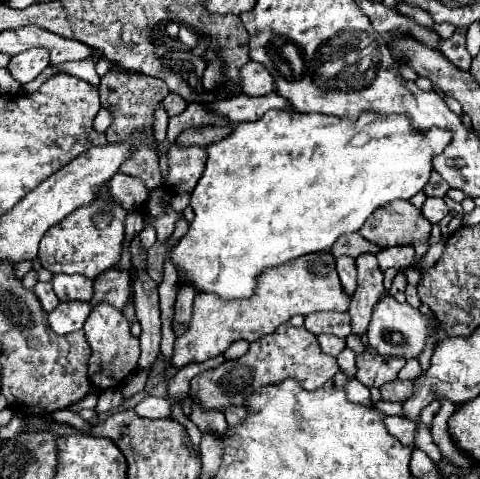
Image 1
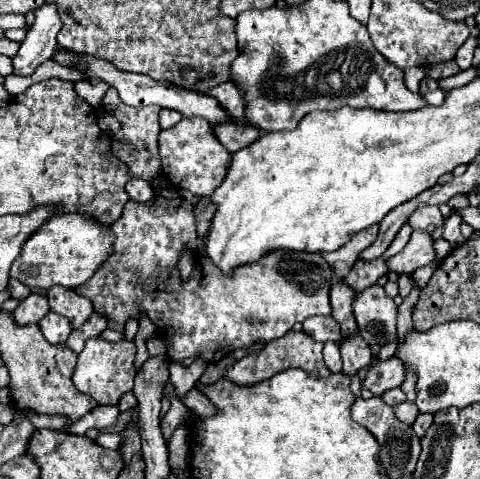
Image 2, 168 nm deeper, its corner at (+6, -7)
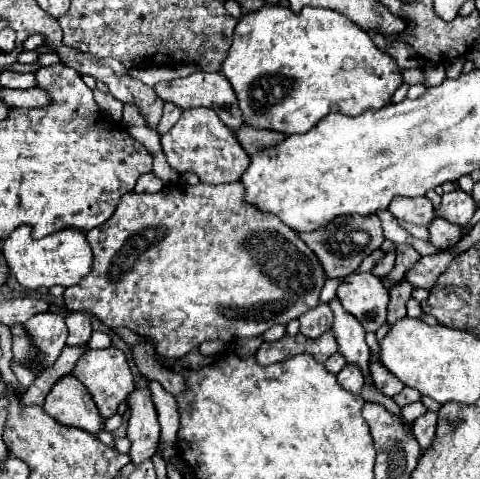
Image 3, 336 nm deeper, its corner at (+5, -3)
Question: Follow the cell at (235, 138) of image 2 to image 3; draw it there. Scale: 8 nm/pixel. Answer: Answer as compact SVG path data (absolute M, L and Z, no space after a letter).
M244 124L236 132L236 138L248 154L254 154L258 148L272 148L274 144L280 144L286 136L282 136L278 132L270 132L270 130L256 130L256 128L250 128Z

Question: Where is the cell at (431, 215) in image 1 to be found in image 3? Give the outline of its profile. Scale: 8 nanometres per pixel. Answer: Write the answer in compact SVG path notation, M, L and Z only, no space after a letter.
M422 196L422 198L394 198L390 202L390 208L388 208L396 218L400 220L406 220L406 222L414 222L414 224L424 224L428 226L430 220L434 218L434 208L432 208L432 202Z

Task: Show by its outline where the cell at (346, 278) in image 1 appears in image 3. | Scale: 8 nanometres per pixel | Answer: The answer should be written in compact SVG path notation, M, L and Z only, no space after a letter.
M334 298L330 302L330 308L334 312L334 334L336 334L336 342L340 346L340 354L346 358L346 364L354 364L362 370L364 378L368 384L372 384L372 378L370 378L370 360L372 360L372 354L370 354L370 348L364 340L364 328L362 324L350 316L350 312L346 312L342 308L342 304L338 304L338 298Z

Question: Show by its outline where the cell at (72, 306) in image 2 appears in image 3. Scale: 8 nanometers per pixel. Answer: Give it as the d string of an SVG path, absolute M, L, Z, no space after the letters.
M70 312L66 316L66 326L68 326L68 342L66 346L82 346L90 342L92 336L92 326L90 326L90 314L88 312Z

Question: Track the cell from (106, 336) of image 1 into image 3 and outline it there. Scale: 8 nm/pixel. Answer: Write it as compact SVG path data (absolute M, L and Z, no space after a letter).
M106 348L106 350L88 350L80 360L76 362L76 368L72 372L74 378L78 378L86 390L92 394L92 400L98 406L98 412L104 418L110 418L116 414L116 408L120 402L126 400L126 396L134 390L134 376L128 368L128 360L122 350L118 348Z

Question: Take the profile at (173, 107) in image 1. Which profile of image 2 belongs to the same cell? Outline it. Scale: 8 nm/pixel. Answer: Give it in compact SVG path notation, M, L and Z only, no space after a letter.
M161 110L161 114L159 114L159 124L161 124L161 128L171 128L171 126L175 126L181 118L183 118L183 116L181 116L179 112Z

